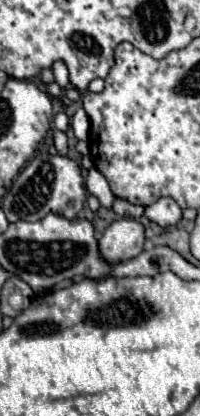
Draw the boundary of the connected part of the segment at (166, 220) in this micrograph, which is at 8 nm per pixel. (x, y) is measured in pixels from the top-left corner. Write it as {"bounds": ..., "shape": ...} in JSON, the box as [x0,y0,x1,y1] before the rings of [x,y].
{"bounds":[144,197,182,227],"shape":[[[160,197],[152,205],[144,207],[144,217],[160,227],[172,227],[182,219],[182,209],[172,197]]]}

